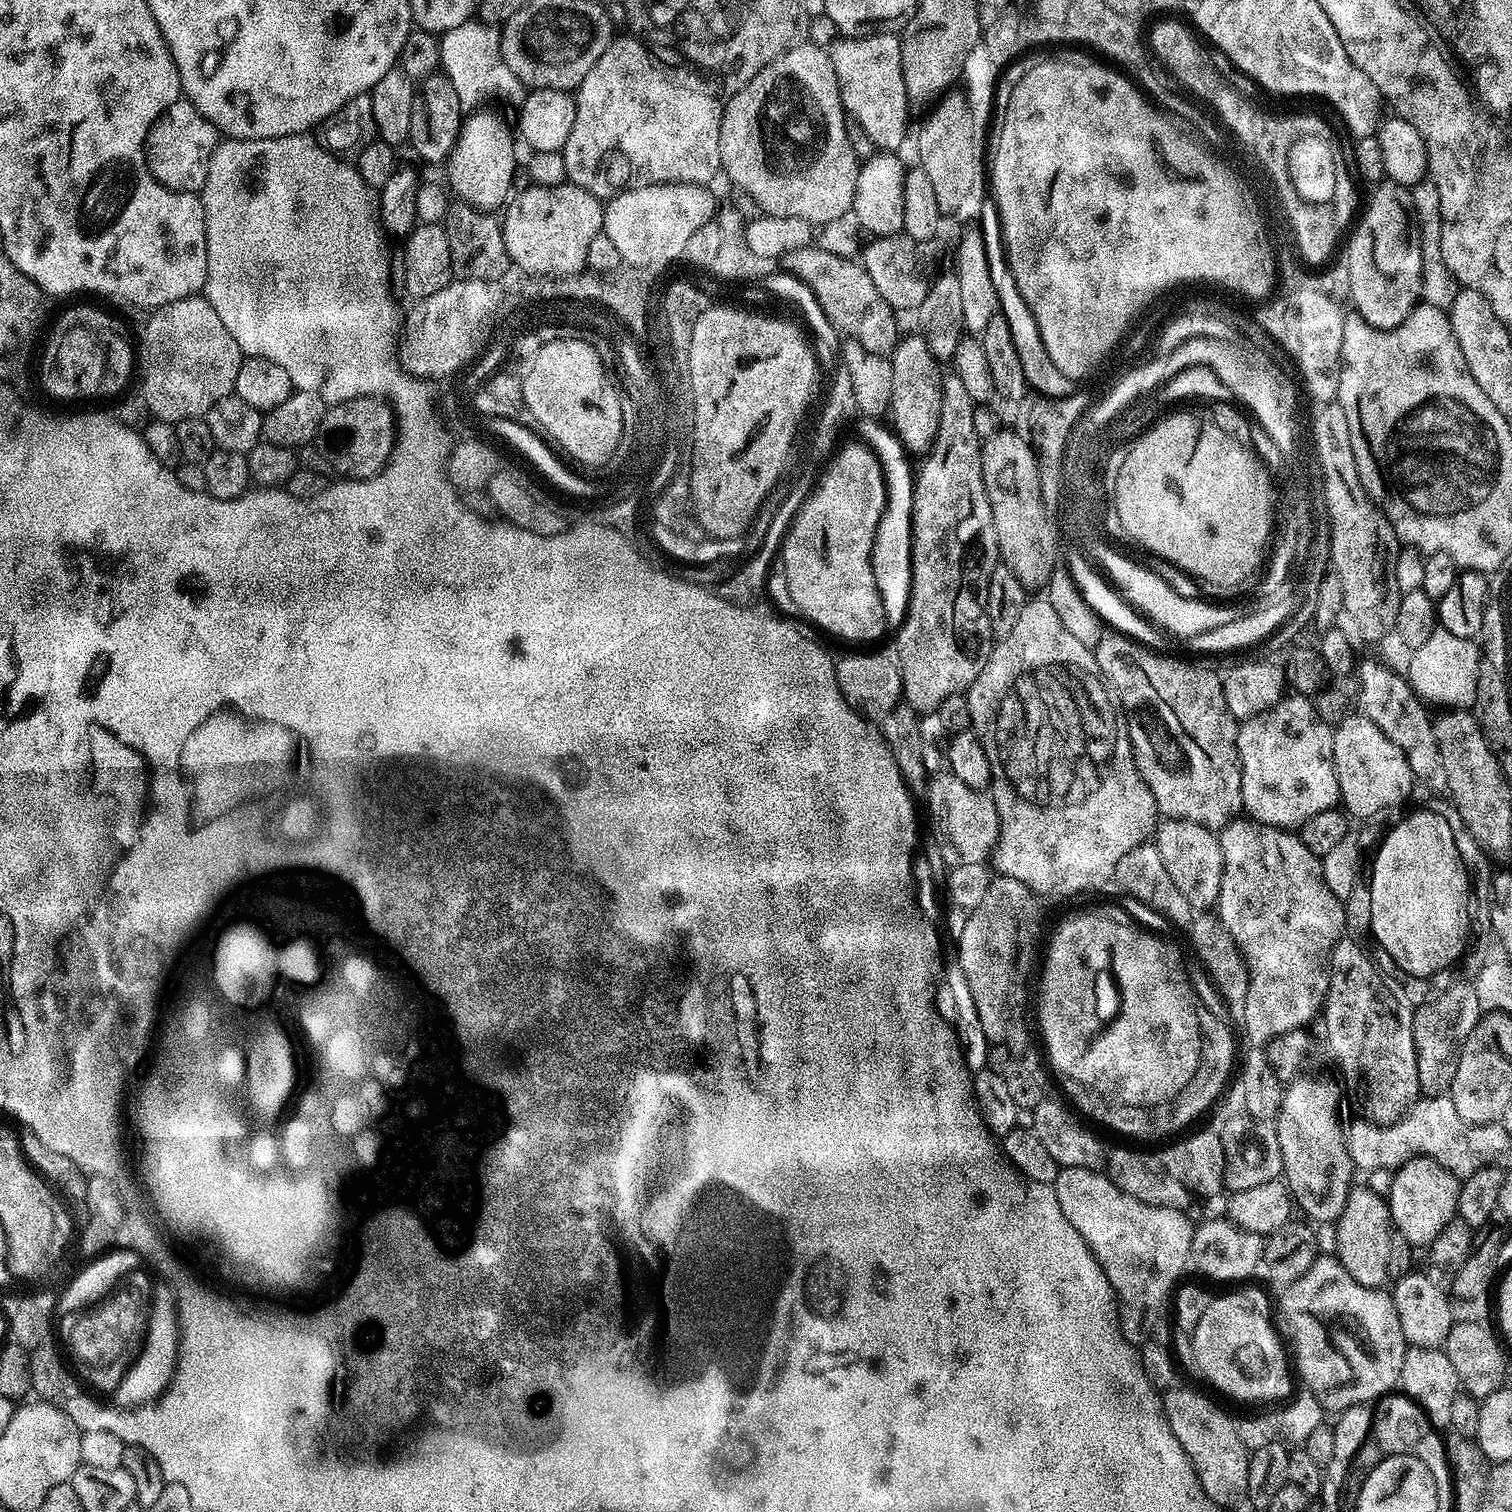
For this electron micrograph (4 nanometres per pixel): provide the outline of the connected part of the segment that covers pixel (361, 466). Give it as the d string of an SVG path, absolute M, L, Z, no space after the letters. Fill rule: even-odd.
M360 396L357 400L333 404L325 411L314 444L331 463L334 473L349 480L369 480L385 467L395 440L391 407L375 396Z

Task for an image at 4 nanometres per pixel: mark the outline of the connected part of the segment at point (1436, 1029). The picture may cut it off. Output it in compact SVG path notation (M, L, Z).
M1468 982L1452 984L1445 992L1438 993L1433 1000L1415 1005L1412 1013L1412 1029L1421 1097L1447 1096L1451 1093L1454 1070L1458 1070L1460 1051L1481 1015L1478 997L1473 985Z

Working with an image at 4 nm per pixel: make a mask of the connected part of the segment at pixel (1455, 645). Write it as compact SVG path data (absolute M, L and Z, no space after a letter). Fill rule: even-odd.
M1437 626L1434 634L1430 634L1430 642L1411 653L1412 661L1406 671L1408 683L1417 696L1429 705L1441 704L1444 710L1471 709L1476 697L1478 674L1482 669L1480 652L1476 646L1476 640L1458 638L1458 634L1450 634L1450 630Z

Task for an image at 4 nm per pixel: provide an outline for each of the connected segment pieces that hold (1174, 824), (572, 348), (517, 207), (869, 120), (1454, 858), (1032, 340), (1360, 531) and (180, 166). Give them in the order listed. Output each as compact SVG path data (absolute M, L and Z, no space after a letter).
M1164 818L1159 821L1154 833L1154 843L1158 854L1162 854L1162 862L1166 865L1174 886L1182 890L1192 909L1215 909L1216 900L1220 897L1224 865L1219 835L1211 828L1198 826L1198 822Z
M552 338L548 344L535 349L534 356L536 357L533 358L528 373L523 373L522 376L526 406L530 406L534 418L538 418L542 426L546 426L549 436L561 449L565 448L569 452L567 455L575 463L586 466L589 460L602 459L602 455L610 450L610 445L616 444L620 399L598 354L586 342Z
M567 182L558 186L532 184L525 192L518 192L511 197L502 216L509 261L539 274L549 270L570 271L571 268L583 273L588 263L586 250L590 250L590 241L604 227L605 205L601 197Z
M876 32L873 36L837 38L828 48L845 113L853 116L870 134L875 147L896 150L908 132L906 82L902 78L900 36L890 32Z
M1427 810L1412 812L1405 820L1400 820L1384 836L1380 844L1380 850L1372 860L1372 881L1368 884L1368 916L1372 919L1372 932L1376 935L1378 943L1384 947L1384 952L1405 972L1408 976L1432 976L1443 968L1448 968L1460 956L1464 948L1464 939L1470 936L1468 925L1468 911L1470 907L1470 891L1466 870L1463 868L1462 858L1454 844L1454 836L1451 834L1450 825L1445 818Z
M995 199L988 201L980 208L978 227L986 242L986 262L990 262L990 278L994 278L994 290L998 290L1000 312L1010 326L1010 335L1014 338L1014 350L1018 350L1018 358L1022 361L1022 374L1026 374L1026 382L1033 393L1052 400L1063 400L1074 392L1070 379L1054 366L1050 354L1046 354L1046 346L1042 346L1042 334L1038 334L1038 322L1034 322L1034 314L1030 314L1030 306L1026 306L1026 298L1018 290L1018 282L1014 282L1014 274L1008 265L1008 253L1004 251L1004 238L1000 226L1000 211L996 209Z
M1338 402L1323 405L1321 413L1314 418L1315 434L1321 439L1319 441L1320 452L1323 453L1323 460L1325 464L1325 472L1328 474L1328 501L1325 505L1328 508L1328 517L1331 520L1332 529L1332 554L1331 554L1331 567L1342 578L1342 598L1344 599L1343 615L1349 616L1352 619L1352 624L1356 627L1356 632L1364 640L1380 640L1383 636L1391 637L1393 635L1396 619L1398 618L1398 602L1402 595L1400 587L1398 586L1398 578L1394 578L1394 562L1396 561L1396 555L1400 553L1402 547L1399 540L1396 538L1396 531L1390 526L1390 522L1384 517L1383 512L1373 504L1372 499L1368 496L1368 492L1362 485L1360 485L1360 479L1358 478L1358 466L1354 462L1354 454L1352 453L1352 447L1350 446L1350 426L1346 426L1346 410L1342 410L1342 406Z
M186 98L170 102L164 113L148 128L144 139L144 157L150 174L162 186L175 192L203 193L210 158L218 143L216 128L198 114Z

